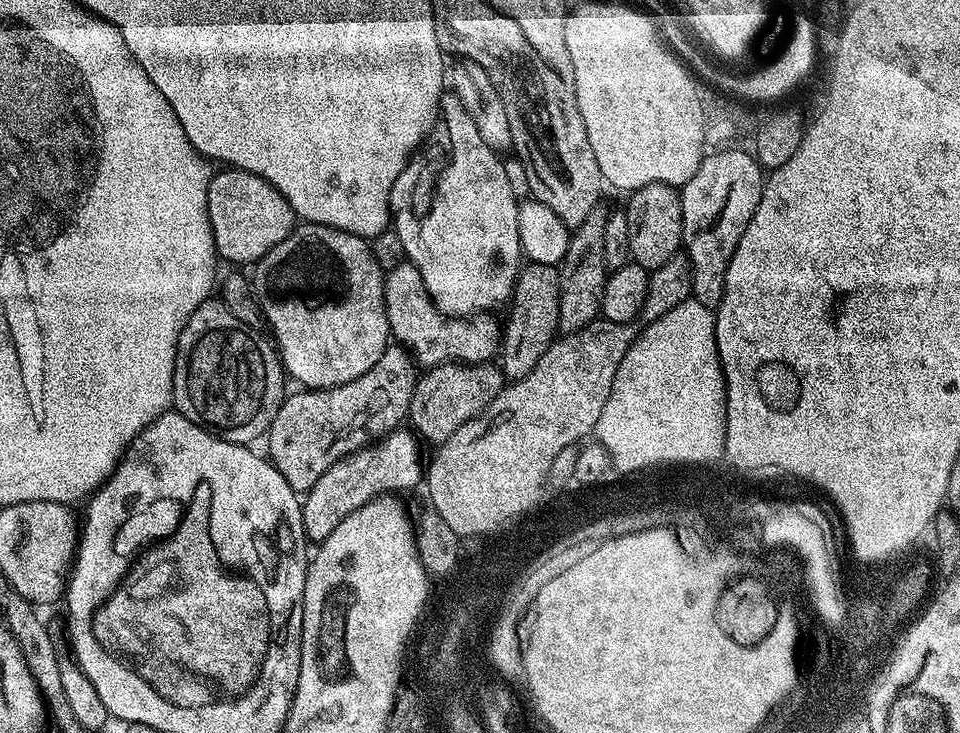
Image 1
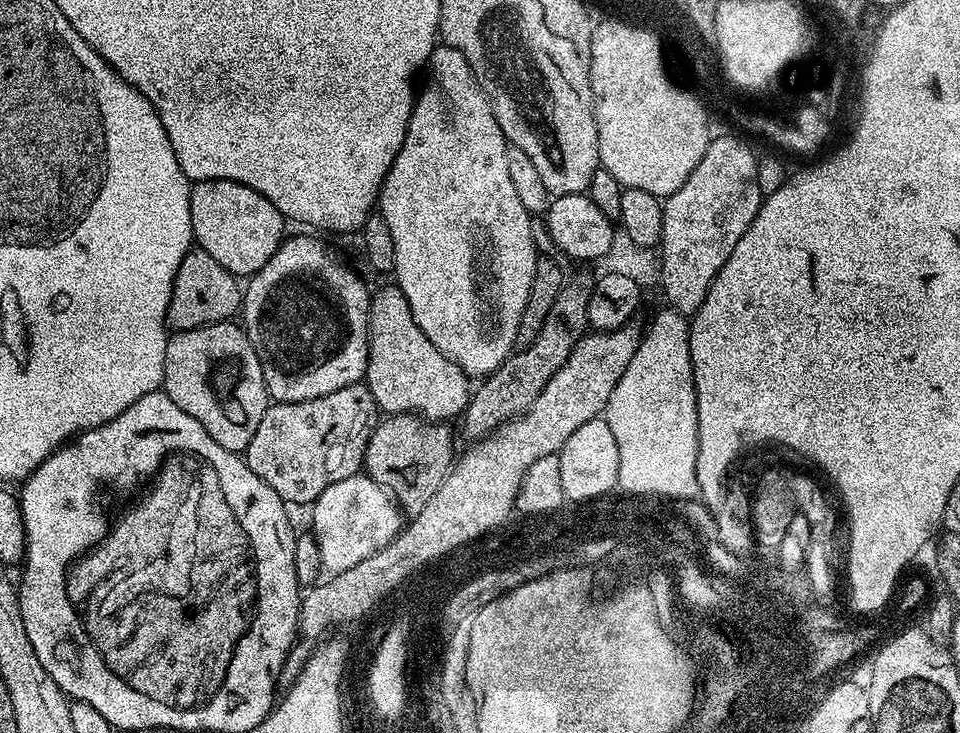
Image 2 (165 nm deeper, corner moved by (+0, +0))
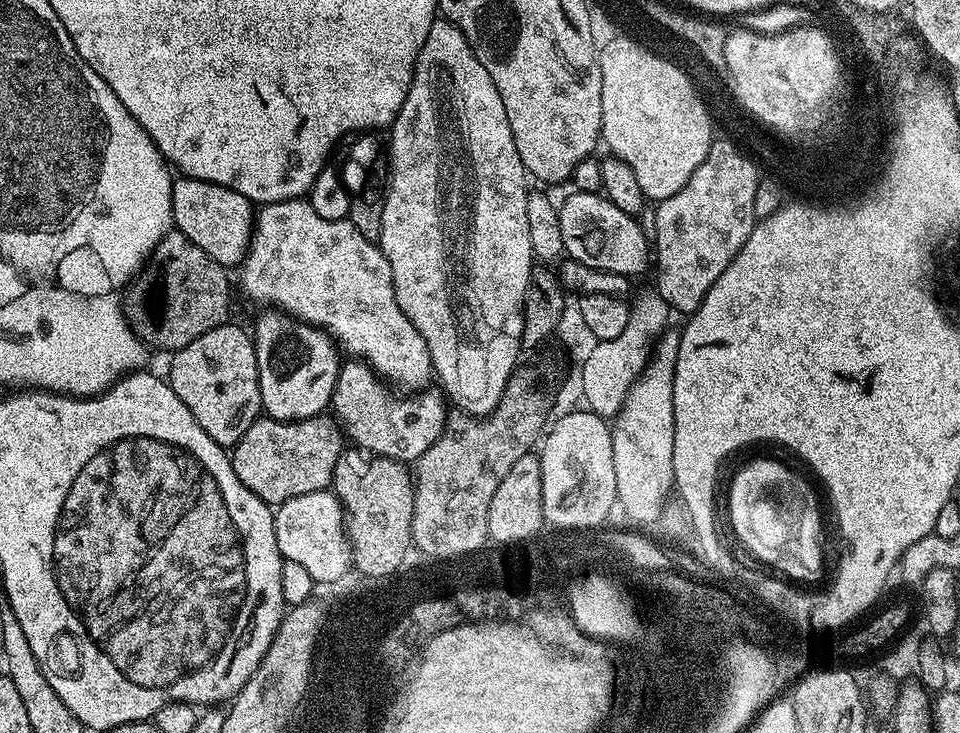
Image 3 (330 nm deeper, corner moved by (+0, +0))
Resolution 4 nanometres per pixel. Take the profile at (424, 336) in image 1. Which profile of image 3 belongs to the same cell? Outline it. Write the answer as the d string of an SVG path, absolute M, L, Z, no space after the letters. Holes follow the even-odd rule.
M352 358L341 363L330 408L342 425L345 437L355 447L374 456L414 462L434 446L442 434L450 408L439 391L421 390L405 395L405 400L395 400L391 391L393 389L376 375L370 365Z

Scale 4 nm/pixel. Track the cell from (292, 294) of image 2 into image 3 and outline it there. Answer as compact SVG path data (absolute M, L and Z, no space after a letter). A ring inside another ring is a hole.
M283 310L261 312L254 343L263 415L273 420L308 420L321 415L332 403L340 373L342 356L336 341L324 329L305 324Z

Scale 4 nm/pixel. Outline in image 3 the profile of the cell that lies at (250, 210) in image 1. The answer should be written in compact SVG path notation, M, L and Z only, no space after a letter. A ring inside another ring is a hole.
M181 175L172 182L172 223L175 231L186 234L194 246L206 250L214 262L239 265L252 240L254 205L242 194L214 182Z

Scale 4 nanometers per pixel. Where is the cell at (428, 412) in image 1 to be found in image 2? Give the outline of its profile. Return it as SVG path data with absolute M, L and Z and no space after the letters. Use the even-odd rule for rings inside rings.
M410 412L389 415L372 429L362 465L374 482L392 493L405 513L415 514L438 494L438 486L448 477L454 463L452 432L447 423L425 420Z

